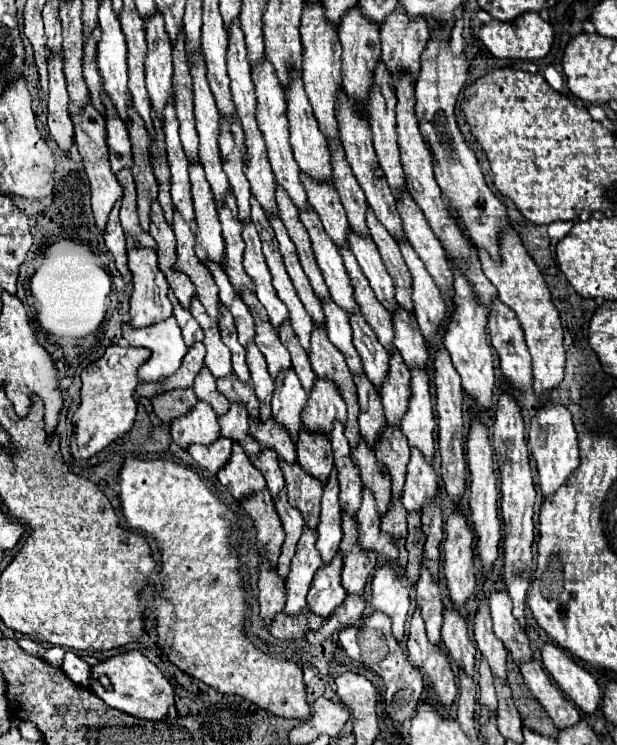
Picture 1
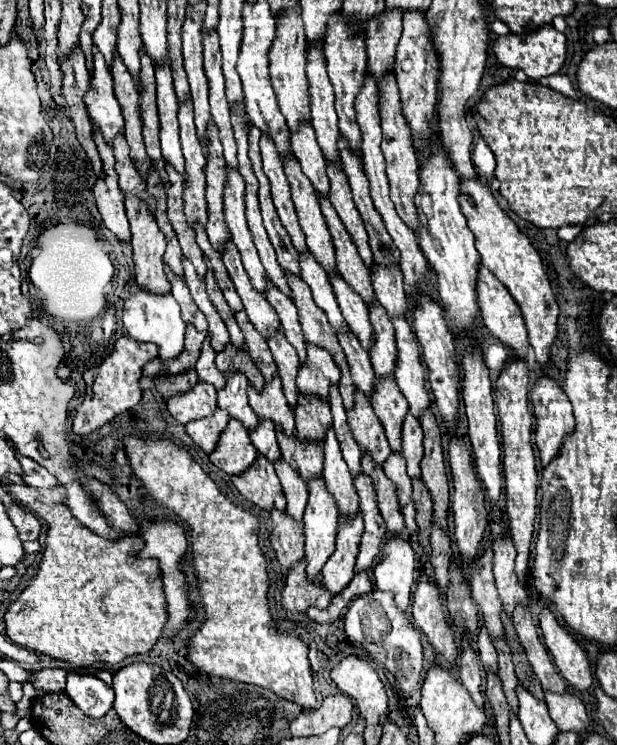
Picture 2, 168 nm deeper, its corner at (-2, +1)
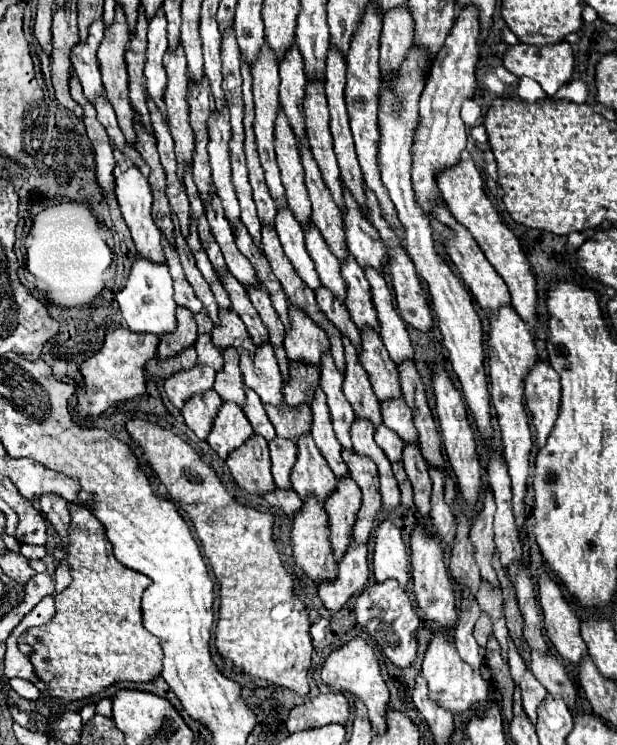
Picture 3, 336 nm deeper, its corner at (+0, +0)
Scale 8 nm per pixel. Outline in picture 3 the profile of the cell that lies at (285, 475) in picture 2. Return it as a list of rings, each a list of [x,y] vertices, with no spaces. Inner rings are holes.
[[[275,438],[273,442],[269,442],[269,452],[271,452],[271,470],[275,484],[291,486],[289,472],[293,470],[293,462],[297,458],[297,446],[291,440]]]

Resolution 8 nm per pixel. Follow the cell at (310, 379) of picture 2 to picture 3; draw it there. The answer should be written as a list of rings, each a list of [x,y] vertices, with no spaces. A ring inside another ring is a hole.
[[[289,306],[289,316],[291,330],[285,334],[287,358],[291,362],[303,362],[319,368],[323,354],[329,352],[329,340],[325,332],[295,306]]]

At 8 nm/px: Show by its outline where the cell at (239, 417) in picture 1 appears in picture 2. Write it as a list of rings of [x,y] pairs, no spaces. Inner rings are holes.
[[[239,371],[231,373],[225,387],[217,391],[217,405],[231,417],[243,421],[247,429],[253,429],[259,423],[259,417],[255,417],[255,411],[251,409],[247,399],[247,377]]]

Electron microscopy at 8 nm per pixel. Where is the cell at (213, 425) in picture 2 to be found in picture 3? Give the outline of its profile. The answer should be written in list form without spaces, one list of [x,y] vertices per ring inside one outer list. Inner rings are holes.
[[[209,390],[203,396],[195,396],[185,404],[181,414],[185,418],[185,424],[197,434],[197,438],[207,440],[221,404],[223,404],[223,400],[215,394],[215,390]]]

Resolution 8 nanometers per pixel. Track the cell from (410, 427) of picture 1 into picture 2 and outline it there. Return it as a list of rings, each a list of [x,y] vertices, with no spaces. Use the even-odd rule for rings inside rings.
[[[391,317],[397,341],[395,379],[401,393],[409,401],[409,411],[419,417],[423,409],[429,409],[429,395],[425,391],[425,369],[419,359],[419,345],[413,327],[405,317]]]

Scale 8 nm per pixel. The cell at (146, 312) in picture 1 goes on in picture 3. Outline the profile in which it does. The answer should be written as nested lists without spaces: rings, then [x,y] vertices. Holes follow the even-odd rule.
[[[115,150],[115,160],[117,160],[117,164],[115,164],[113,174],[115,174],[115,186],[117,186],[117,202],[121,206],[121,214],[123,214],[125,222],[127,222],[127,226],[131,230],[137,254],[141,258],[149,258],[151,262],[165,264],[165,256],[163,256],[163,248],[161,248],[161,232],[159,232],[159,228],[155,226],[155,222],[151,218],[153,196],[151,196],[151,190],[149,190],[149,182],[139,172],[139,168],[117,150]]]

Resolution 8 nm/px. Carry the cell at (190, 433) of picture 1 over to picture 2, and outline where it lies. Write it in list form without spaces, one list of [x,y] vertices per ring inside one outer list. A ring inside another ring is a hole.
[[[199,381],[195,387],[191,387],[185,393],[177,393],[167,401],[169,413],[179,421],[195,421],[199,417],[211,415],[217,409],[217,391],[211,383]]]

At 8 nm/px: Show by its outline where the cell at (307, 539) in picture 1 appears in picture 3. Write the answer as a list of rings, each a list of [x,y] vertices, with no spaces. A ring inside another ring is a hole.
[[[303,436],[297,442],[297,462],[293,466],[291,478],[293,490],[297,490],[303,502],[315,498],[317,502],[321,502],[321,506],[337,486],[335,474],[327,466],[311,436]]]

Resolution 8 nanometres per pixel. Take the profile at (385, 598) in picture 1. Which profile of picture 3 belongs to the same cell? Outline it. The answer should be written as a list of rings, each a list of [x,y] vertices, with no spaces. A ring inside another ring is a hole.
[[[381,522],[375,528],[375,550],[373,550],[373,574],[377,582],[389,578],[397,580],[401,588],[409,582],[409,552],[401,538],[401,532],[391,522]]]

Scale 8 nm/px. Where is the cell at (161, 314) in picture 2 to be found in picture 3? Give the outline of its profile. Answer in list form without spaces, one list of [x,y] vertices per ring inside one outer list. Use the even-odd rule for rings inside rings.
[[[137,256],[125,288],[117,294],[117,302],[127,328],[133,332],[165,336],[177,328],[177,318],[175,318],[177,304],[173,300],[173,280],[167,266],[159,266]]]

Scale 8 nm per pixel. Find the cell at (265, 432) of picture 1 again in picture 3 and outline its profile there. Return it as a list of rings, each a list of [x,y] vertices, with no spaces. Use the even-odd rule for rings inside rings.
[[[269,344],[261,346],[255,358],[251,358],[249,352],[241,352],[241,372],[245,386],[255,390],[261,402],[273,404],[277,408],[283,406],[283,380]]]

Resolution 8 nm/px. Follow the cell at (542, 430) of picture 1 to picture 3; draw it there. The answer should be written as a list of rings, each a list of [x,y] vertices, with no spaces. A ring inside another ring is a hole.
[[[537,362],[529,376],[525,378],[525,404],[527,408],[531,410],[531,416],[533,416],[533,424],[535,424],[535,430],[537,430],[537,444],[539,446],[545,446],[551,430],[553,430],[553,422],[557,420],[557,414],[559,414],[559,406],[561,406],[561,386],[559,386],[559,376],[557,372],[551,368],[551,364],[547,362]]]

